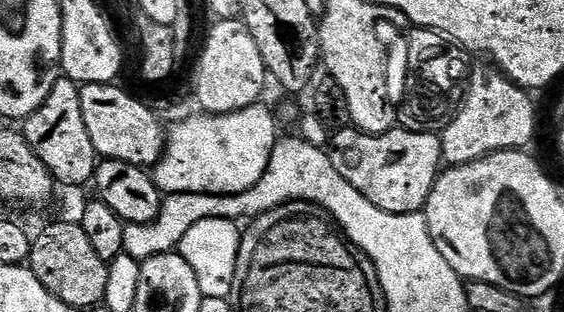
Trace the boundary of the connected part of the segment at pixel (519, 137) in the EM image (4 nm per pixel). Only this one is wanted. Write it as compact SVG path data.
M487 65L471 67L468 89L458 106L460 111L440 134L442 159L449 167L465 166L467 162L476 162L487 154L497 154L499 150L528 148L536 134L533 95L516 85L495 65Z

